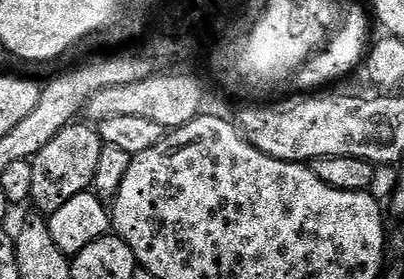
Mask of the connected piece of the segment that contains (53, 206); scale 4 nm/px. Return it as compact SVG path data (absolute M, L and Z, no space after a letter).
M74 122L60 129L48 144L46 141L40 147L39 153L31 161L33 190L30 203L36 204L43 214L61 210L61 206L65 206L69 198L77 198L77 194L88 191L94 185L97 166L101 163L101 154L105 147L98 127L90 123Z

